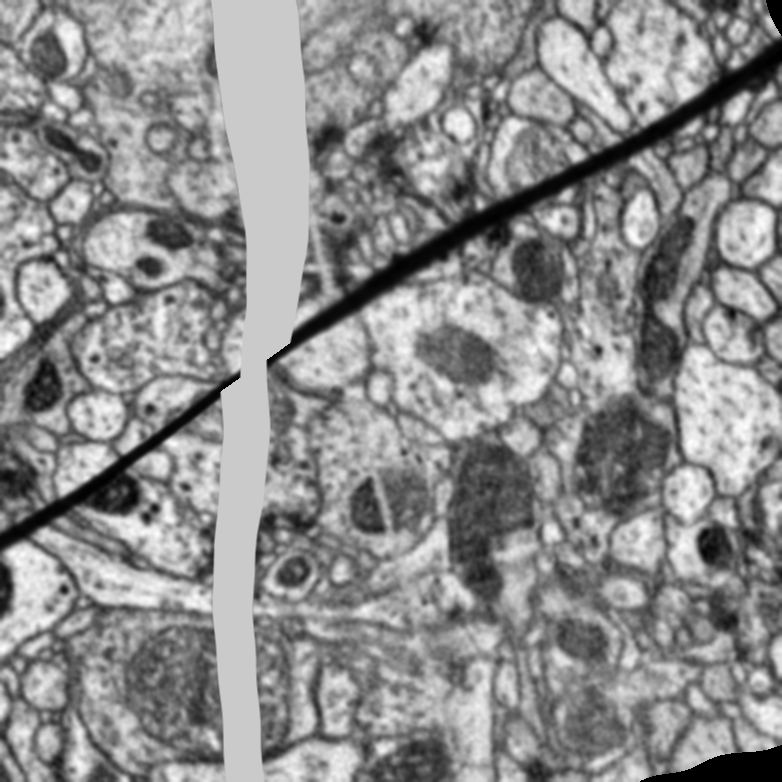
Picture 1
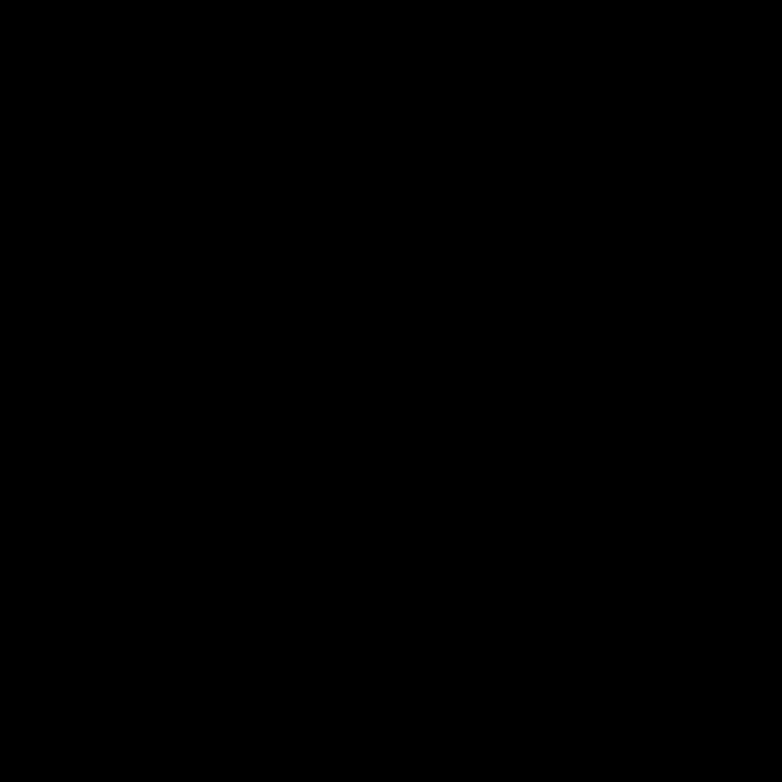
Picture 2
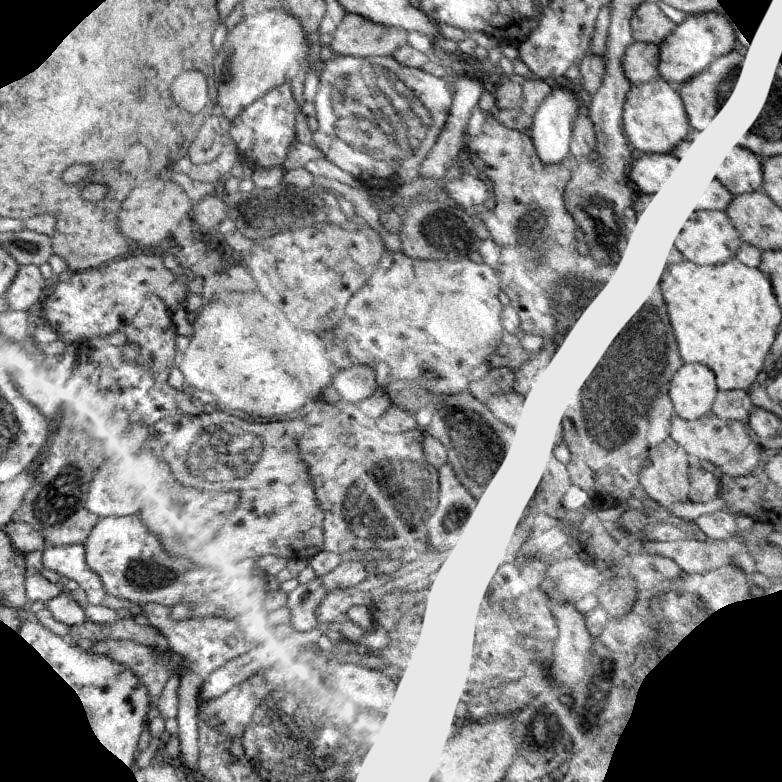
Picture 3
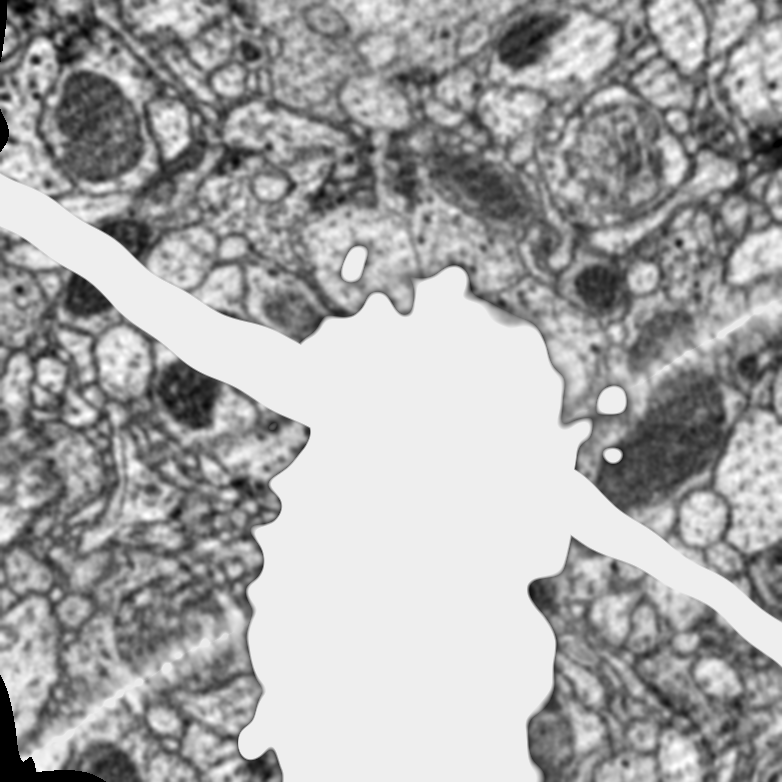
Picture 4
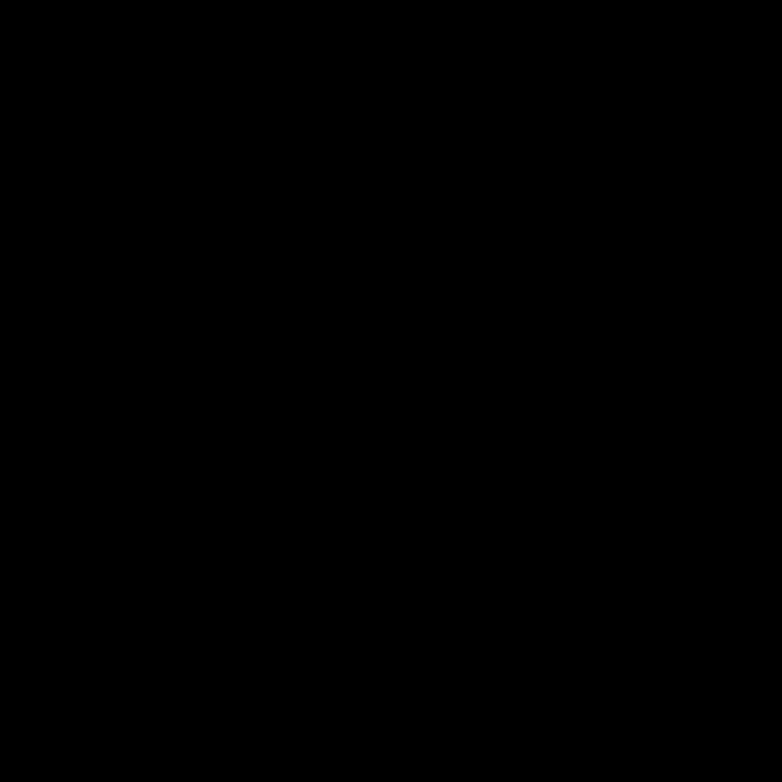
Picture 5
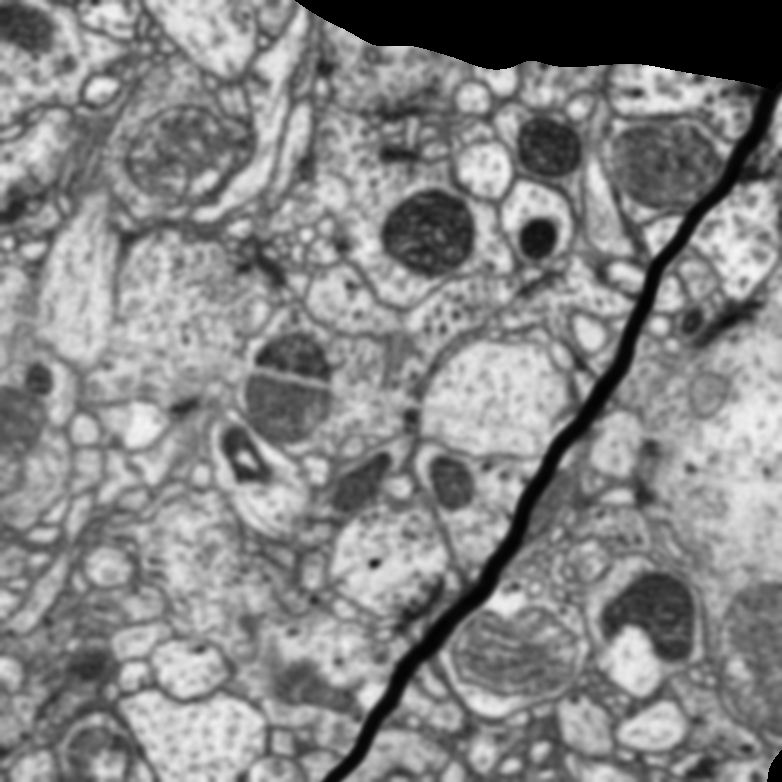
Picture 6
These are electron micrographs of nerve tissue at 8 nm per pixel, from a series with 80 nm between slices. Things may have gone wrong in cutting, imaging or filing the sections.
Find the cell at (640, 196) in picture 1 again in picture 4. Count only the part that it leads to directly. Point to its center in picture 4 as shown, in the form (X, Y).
(766, 253)

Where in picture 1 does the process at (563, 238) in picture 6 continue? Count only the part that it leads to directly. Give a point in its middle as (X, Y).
(99, 416)

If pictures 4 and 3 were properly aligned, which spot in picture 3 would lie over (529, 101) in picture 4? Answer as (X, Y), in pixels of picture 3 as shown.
(272, 108)

